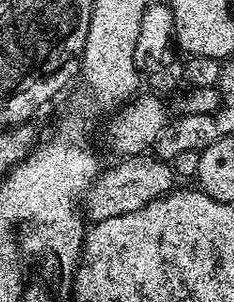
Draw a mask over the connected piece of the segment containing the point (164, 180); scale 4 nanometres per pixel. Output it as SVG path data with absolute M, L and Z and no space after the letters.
M153 153L131 154L117 159L115 166L101 171L84 195L84 214L91 223L108 220L112 216L124 216L124 212L136 212L157 198L163 198L176 186L173 165L167 159Z

